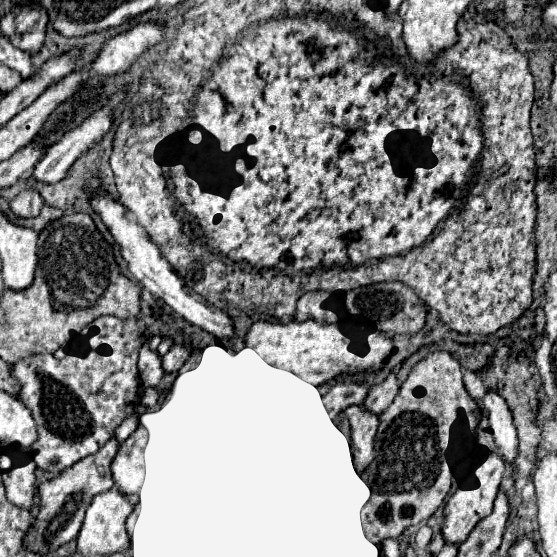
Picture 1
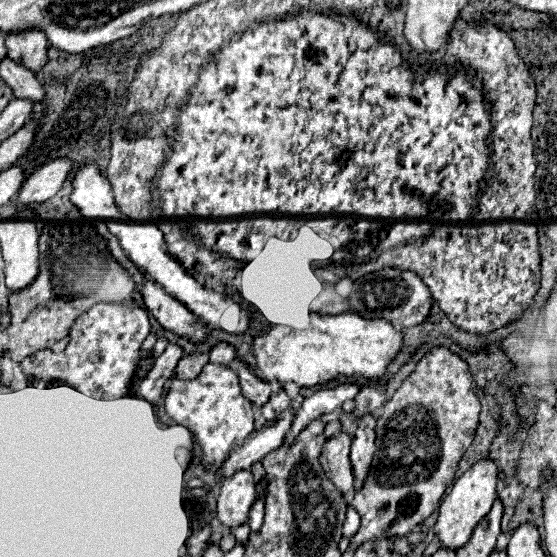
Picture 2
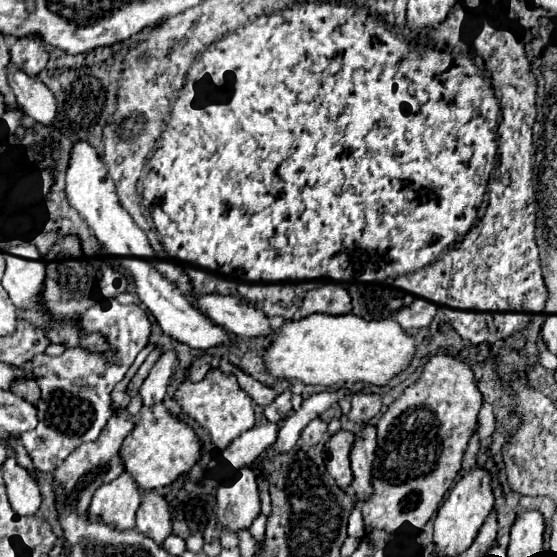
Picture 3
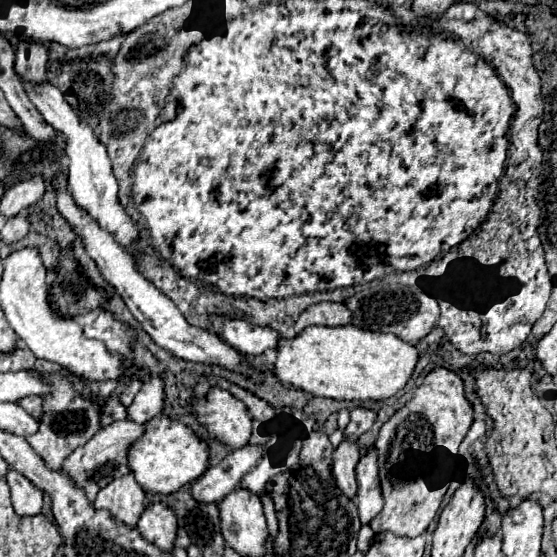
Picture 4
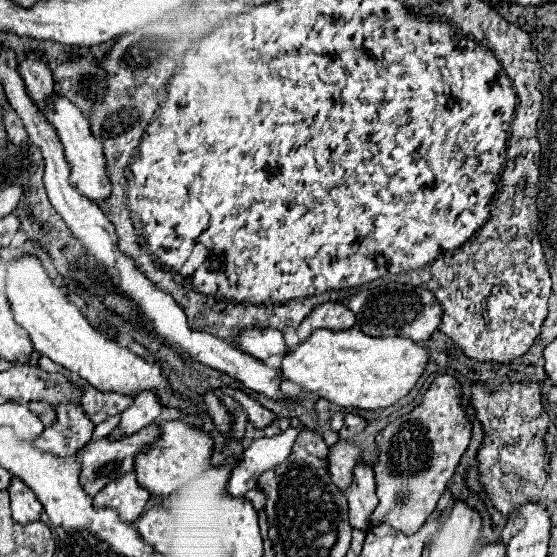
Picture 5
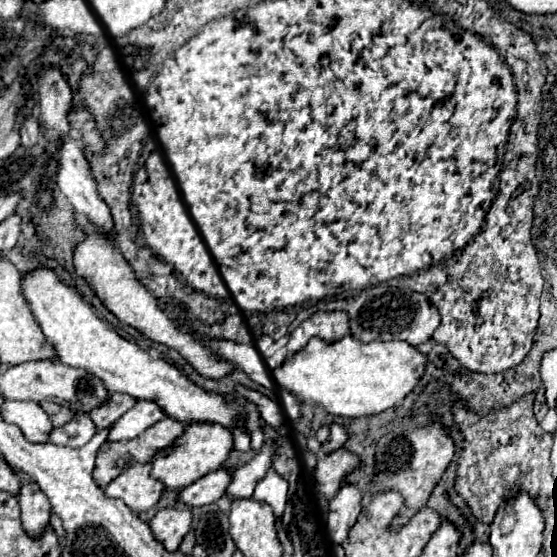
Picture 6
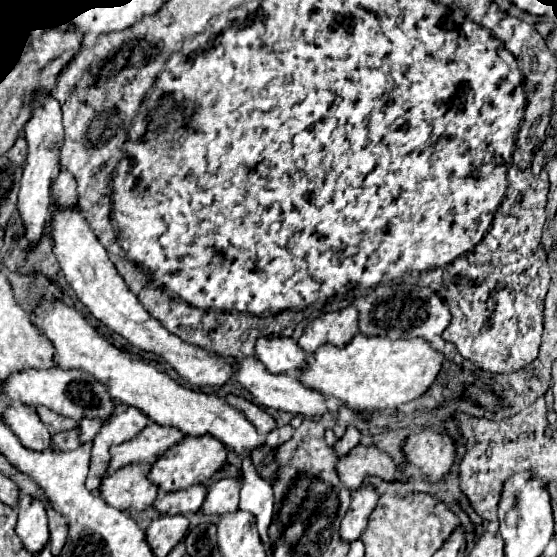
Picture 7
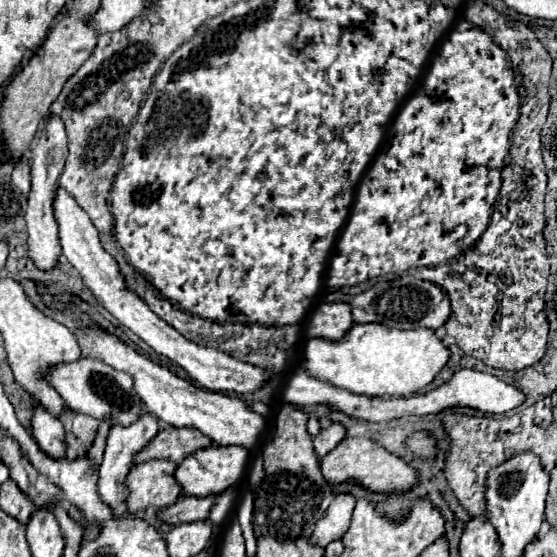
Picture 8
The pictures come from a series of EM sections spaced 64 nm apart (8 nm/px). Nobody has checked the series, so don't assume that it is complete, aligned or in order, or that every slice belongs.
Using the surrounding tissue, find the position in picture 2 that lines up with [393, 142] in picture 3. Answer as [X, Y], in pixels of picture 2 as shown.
[394, 147]

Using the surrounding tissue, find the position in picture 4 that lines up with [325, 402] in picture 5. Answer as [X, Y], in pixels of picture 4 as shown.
[327, 402]

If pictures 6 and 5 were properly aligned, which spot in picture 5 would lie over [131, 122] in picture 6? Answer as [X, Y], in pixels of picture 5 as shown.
[116, 129]

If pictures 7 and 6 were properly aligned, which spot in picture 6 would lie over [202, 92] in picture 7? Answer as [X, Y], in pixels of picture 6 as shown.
[186, 99]

